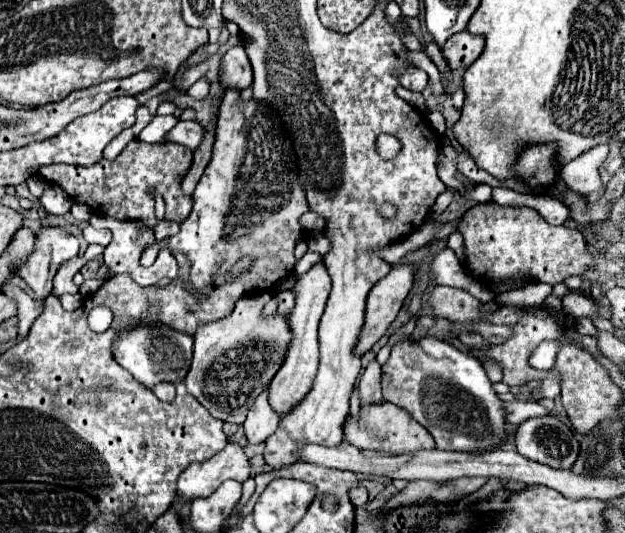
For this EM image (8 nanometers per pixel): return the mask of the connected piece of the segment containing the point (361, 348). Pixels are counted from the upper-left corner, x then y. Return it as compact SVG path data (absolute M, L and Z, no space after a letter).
M396 265L370 289L366 301L366 321L356 345L356 353L366 353L384 335L386 327L396 319L406 295L412 289L414 275L414 265Z

